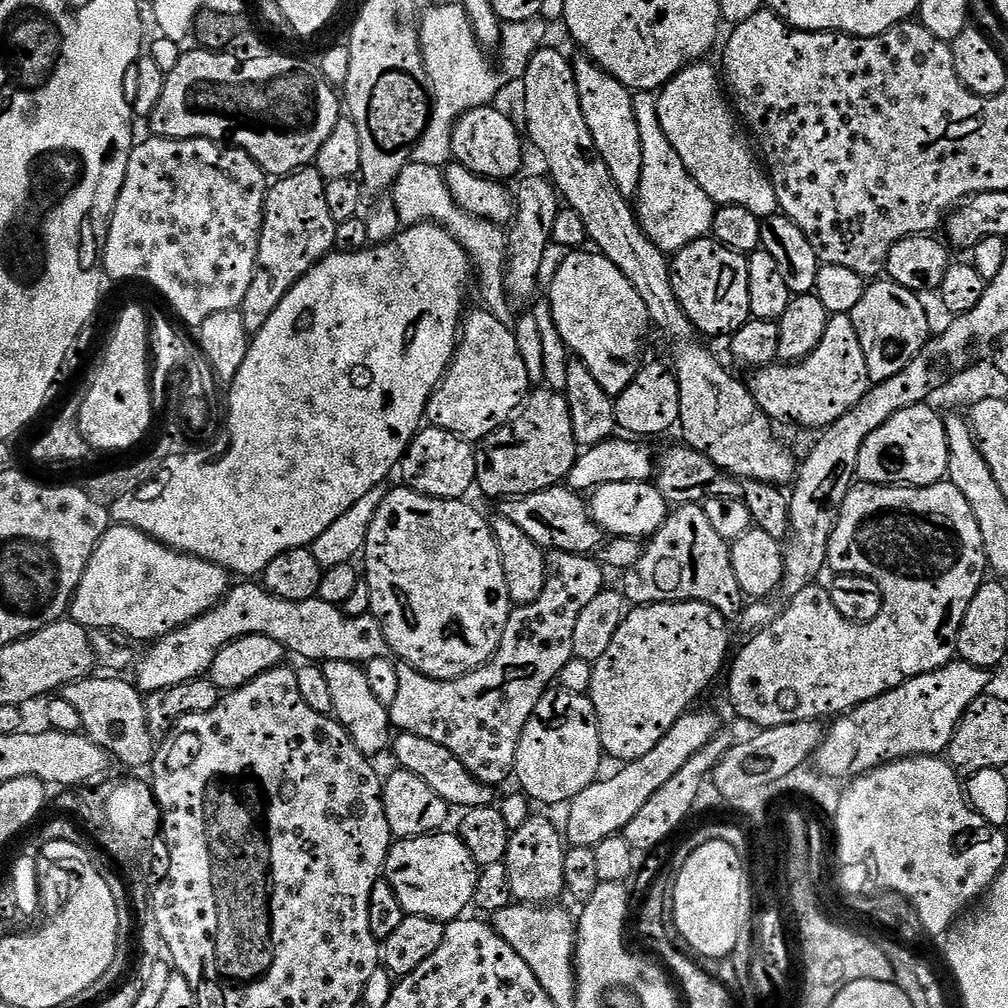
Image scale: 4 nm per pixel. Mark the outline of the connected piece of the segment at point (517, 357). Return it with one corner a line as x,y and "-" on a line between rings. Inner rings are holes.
485,310
471,312
463,317
462,331
456,352
452,356
452,364
430,398
426,420
431,427
441,428
469,442
479,442
494,434
521,411
530,392
530,381
526,362
518,350
515,331

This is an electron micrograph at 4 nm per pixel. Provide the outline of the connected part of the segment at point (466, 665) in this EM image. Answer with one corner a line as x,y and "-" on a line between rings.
399,486
388,488
382,498
382,506
378,506
378,514
374,514
374,522
370,522
370,534
366,534
366,542
362,553
362,576
369,586
371,615
380,624
386,642
392,647
392,656
403,663
435,680
457,680
470,674
475,668
481,668
492,658
502,642
502,634
506,630
506,622
513,610
510,590
506,590
506,574
502,574
502,558
498,554
498,546
494,542
492,525
489,517
483,516
476,508
471,508
464,500
439,500
415,492
413,488

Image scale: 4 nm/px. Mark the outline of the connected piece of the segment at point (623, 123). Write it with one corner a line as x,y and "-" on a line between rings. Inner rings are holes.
577,59
572,69
578,86
578,98
582,102
582,114
586,114
586,126
590,126
590,134
594,134
594,146
598,146
598,154
602,154
602,162
606,162
610,170
610,178
614,178
614,186
618,186
618,190
622,190
624,196
635,197
642,182
642,134
638,134
638,122
634,118
633,93
593,60

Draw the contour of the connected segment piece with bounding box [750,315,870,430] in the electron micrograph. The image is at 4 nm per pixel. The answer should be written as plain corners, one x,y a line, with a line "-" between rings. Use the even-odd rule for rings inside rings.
829,315
826,334
822,334
822,342
804,360
795,362
777,362
768,368
758,368
751,373
750,391
758,406
768,415
768,419
780,424
797,424
800,428
816,428
823,430
842,414
846,414
862,398
870,387
868,371
866,370
866,354
862,354
862,342
858,342
858,330
854,330
851,315

